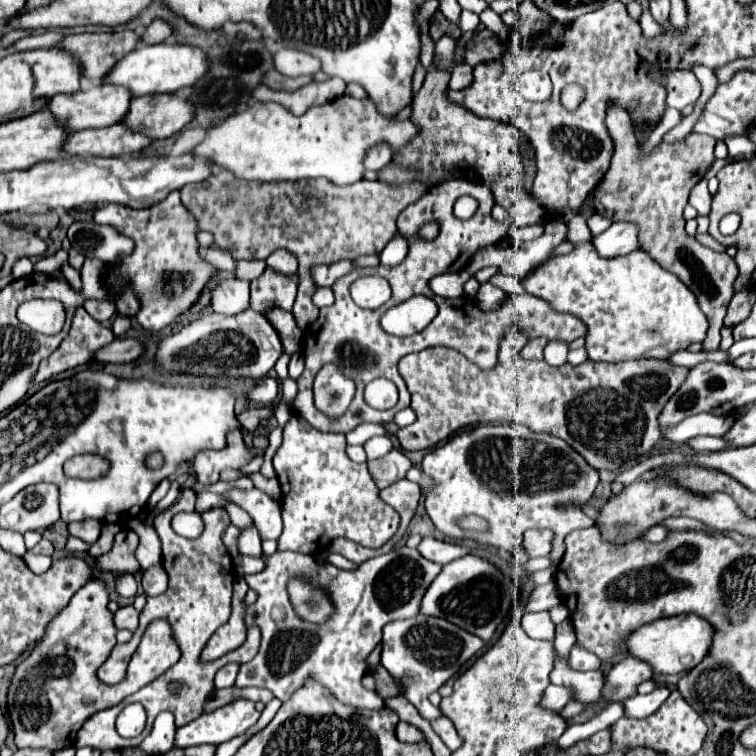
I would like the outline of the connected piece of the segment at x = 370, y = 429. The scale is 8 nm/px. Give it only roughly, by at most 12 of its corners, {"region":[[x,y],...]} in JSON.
{"region":[[380,423],[348,431],[348,445],[364,445],[374,435],[388,435]]}

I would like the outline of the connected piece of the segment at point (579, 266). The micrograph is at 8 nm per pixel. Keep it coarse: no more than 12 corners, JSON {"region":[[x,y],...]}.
{"region":[[582,215],[522,287],[586,325],[588,361],[702,341],[694,293],[648,253],[602,259]]}

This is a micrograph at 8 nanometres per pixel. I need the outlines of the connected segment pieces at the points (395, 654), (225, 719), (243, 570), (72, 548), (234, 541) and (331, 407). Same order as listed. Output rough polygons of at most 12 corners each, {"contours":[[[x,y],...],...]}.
{"contours":[[[446,619],[384,627],[380,665],[428,721],[484,641]],[[236,699],[176,731],[176,747],[220,745],[242,735],[260,713]],[[240,555],[234,559],[238,575],[250,575],[264,569],[264,557]],[[70,536],[65,552],[87,552],[90,545]],[[230,525],[224,533],[224,543],[232,557],[240,555],[240,529]],[[336,365],[314,381],[314,403],[330,417],[342,415],[356,387]]]}

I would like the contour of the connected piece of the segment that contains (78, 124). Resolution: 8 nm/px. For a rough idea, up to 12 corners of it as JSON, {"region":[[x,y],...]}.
{"region":[[96,85],[54,95],[46,109],[74,131],[120,123],[124,87]]}

